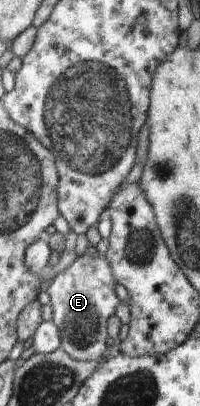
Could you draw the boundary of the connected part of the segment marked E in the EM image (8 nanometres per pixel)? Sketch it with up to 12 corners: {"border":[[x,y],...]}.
{"border":[[87,253],[49,283],[63,348],[108,353],[120,298],[112,263]]}

